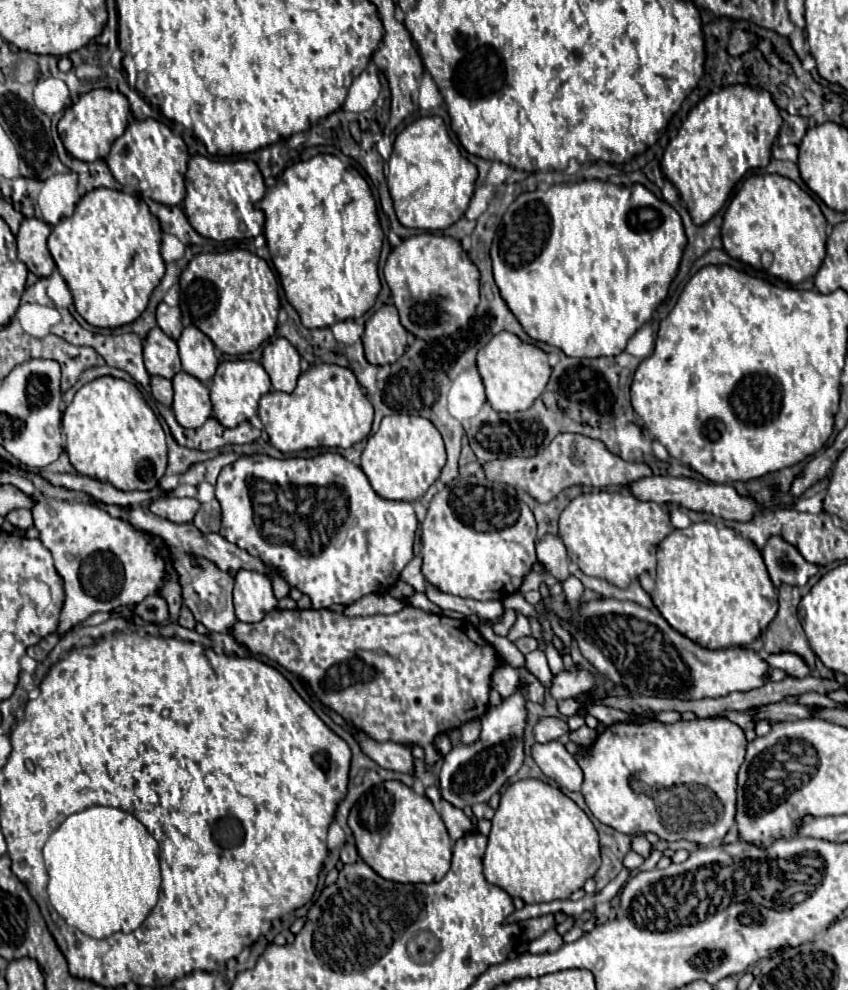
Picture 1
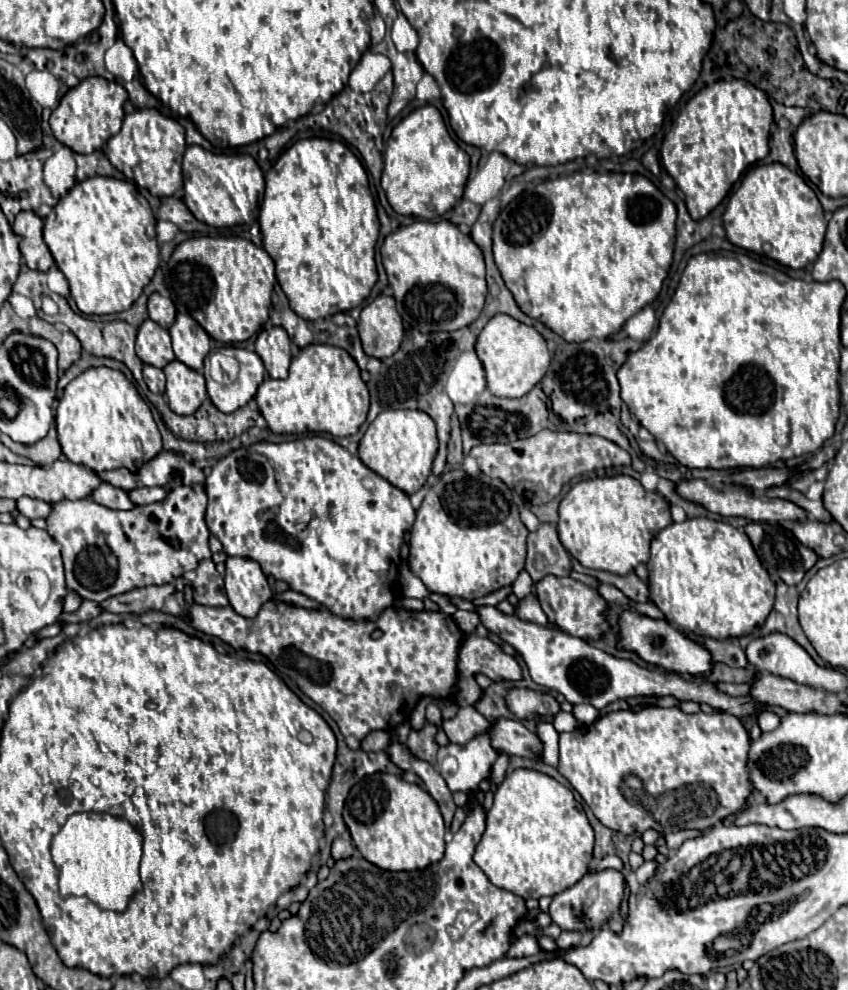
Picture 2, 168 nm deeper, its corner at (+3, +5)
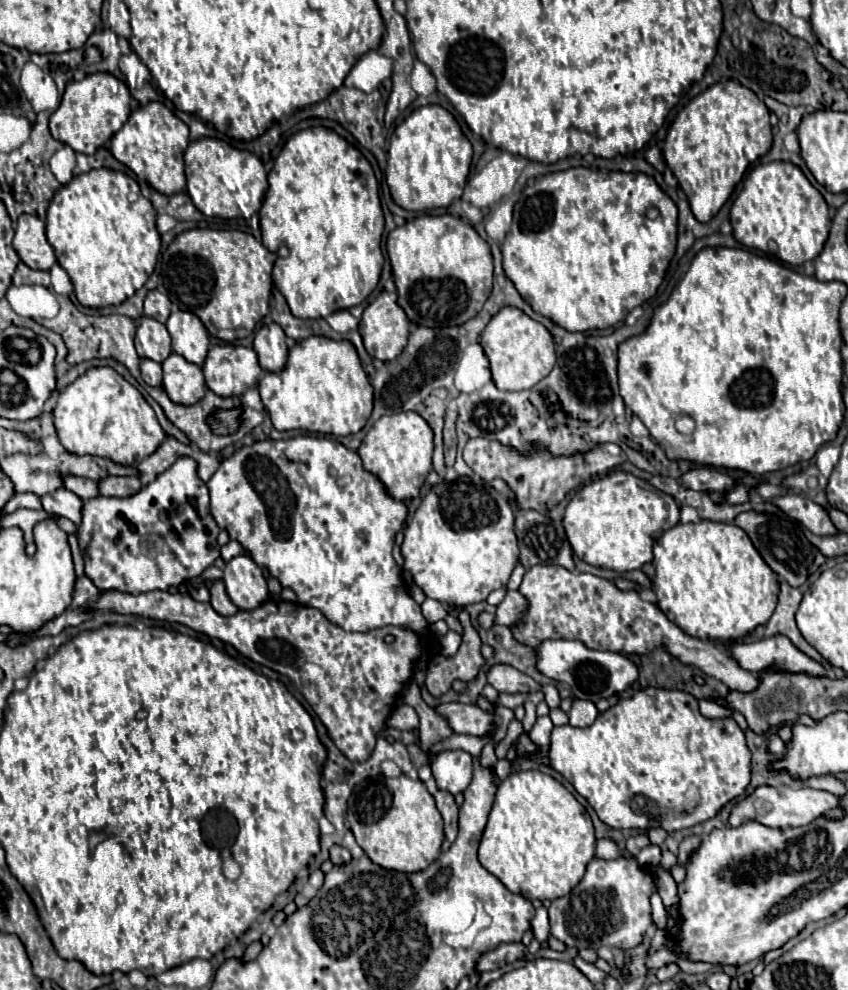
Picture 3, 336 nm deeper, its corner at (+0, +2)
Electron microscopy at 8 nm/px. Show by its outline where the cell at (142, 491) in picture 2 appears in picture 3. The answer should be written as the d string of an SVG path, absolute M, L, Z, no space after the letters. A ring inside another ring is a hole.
M121 476L121 478L105 478L99 482L103 496L115 496L115 498L127 498L137 494L145 488L139 476Z

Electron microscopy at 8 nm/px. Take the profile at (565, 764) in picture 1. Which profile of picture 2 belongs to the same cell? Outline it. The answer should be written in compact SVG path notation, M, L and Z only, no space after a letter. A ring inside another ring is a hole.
M506 717L496 719L488 727L488 735L490 735L492 747L500 753L538 759L542 751L538 737L516 719L506 719Z

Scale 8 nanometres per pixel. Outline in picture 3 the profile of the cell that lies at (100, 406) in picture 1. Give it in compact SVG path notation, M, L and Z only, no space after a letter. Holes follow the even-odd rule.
M91 368L71 382L61 392L53 416L57 436L67 452L109 458L123 466L135 464L137 458L141 462L141 458L153 454L167 438L141 392L113 368Z

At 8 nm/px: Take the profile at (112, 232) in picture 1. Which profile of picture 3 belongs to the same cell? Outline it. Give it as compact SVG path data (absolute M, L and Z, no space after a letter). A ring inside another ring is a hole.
M91 170L75 176L69 184L61 186L47 210L47 240L55 248L57 262L69 274L75 296L85 308L119 306L131 298L153 274L161 250L161 236L155 228L157 212L151 202L141 194L139 184L115 170Z

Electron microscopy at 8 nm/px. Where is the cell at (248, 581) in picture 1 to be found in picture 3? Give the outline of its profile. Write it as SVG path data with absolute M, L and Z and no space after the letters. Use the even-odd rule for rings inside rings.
M247 554L235 556L227 562L223 582L229 598L239 610L255 610L269 598L263 572Z

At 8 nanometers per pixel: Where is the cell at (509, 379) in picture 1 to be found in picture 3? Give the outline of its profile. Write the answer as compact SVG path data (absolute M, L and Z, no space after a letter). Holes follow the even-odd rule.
M517 308L499 310L499 314L491 318L491 322L481 332L481 346L489 358L495 386L505 392L533 388L541 378L549 376L555 366L555 344L549 330Z

